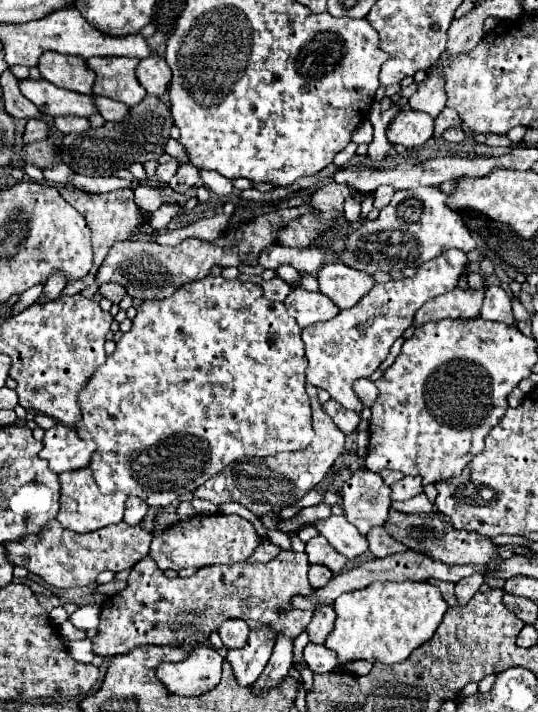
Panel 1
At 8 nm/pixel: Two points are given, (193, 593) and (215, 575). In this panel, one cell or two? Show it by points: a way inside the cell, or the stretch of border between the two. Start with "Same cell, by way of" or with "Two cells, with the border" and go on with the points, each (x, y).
Same cell, by way of (195, 594)

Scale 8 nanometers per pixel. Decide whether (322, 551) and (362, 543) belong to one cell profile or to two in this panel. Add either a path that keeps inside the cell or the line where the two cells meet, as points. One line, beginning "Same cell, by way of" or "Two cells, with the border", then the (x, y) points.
Two cells, with the border (320, 535), (324, 536), (340, 554), (349, 559)

